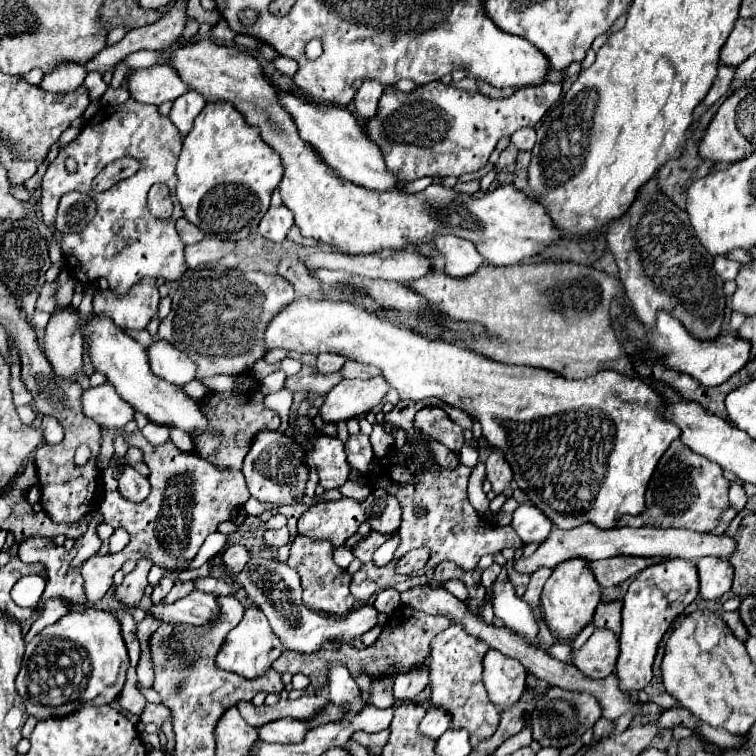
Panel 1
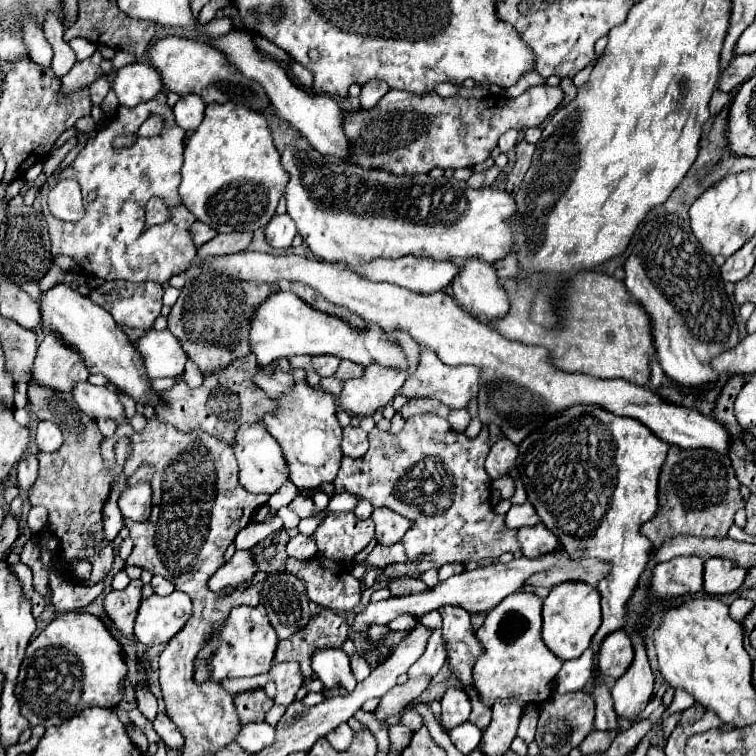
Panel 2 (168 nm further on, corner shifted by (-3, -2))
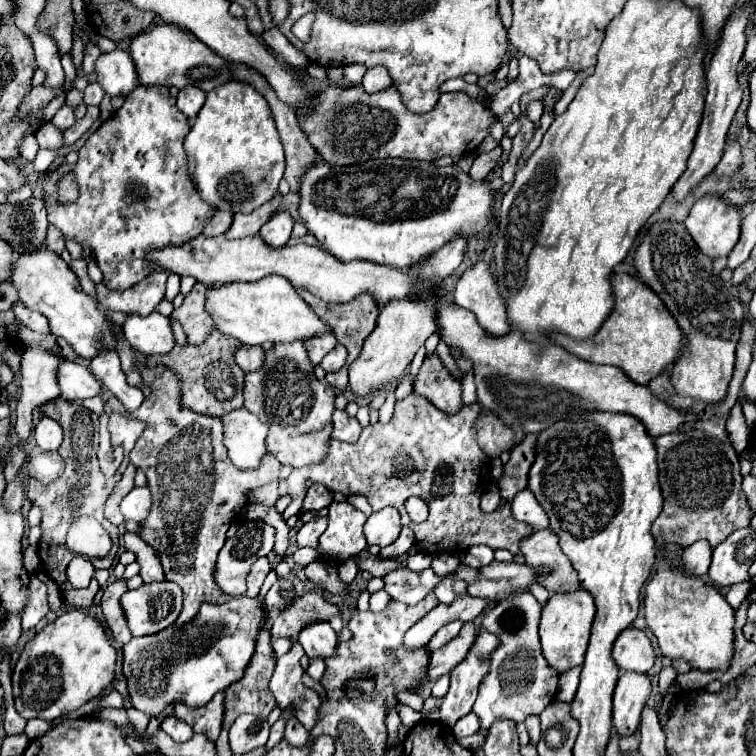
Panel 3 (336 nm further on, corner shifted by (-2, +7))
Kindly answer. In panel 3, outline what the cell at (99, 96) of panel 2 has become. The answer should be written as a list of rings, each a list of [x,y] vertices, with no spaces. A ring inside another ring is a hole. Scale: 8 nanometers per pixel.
[[[96,82],[88,84],[88,88],[84,90],[84,104],[86,106],[100,106],[102,98],[104,98],[104,90]]]

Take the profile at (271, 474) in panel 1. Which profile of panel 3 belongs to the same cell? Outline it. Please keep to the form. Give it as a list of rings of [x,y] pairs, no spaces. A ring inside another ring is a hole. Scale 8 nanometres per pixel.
[[[238,408],[224,414],[222,424],[228,458],[238,468],[256,468],[256,464],[260,464],[260,458],[266,454],[264,440],[268,434],[268,424],[260,422],[246,408]]]

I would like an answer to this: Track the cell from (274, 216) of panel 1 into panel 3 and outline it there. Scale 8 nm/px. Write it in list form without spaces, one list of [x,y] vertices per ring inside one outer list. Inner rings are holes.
[[[276,212],[276,216],[268,220],[264,228],[260,228],[260,238],[272,248],[286,246],[286,242],[290,240],[292,224],[294,224],[294,218],[288,212]]]

